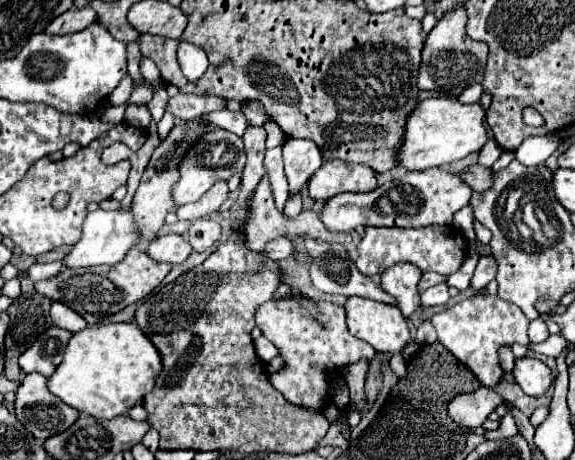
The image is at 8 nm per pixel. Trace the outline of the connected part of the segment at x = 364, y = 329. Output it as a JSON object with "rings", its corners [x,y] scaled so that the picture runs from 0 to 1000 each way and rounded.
{"rings":[[[605,646],[598,672],[602,672],[605,720],[616,733],[643,746],[657,767],[668,767],[668,763],[696,767],[713,746],[713,715],[710,715],[710,702],[692,667],[657,659],[647,650],[633,650],[633,646]]]}

